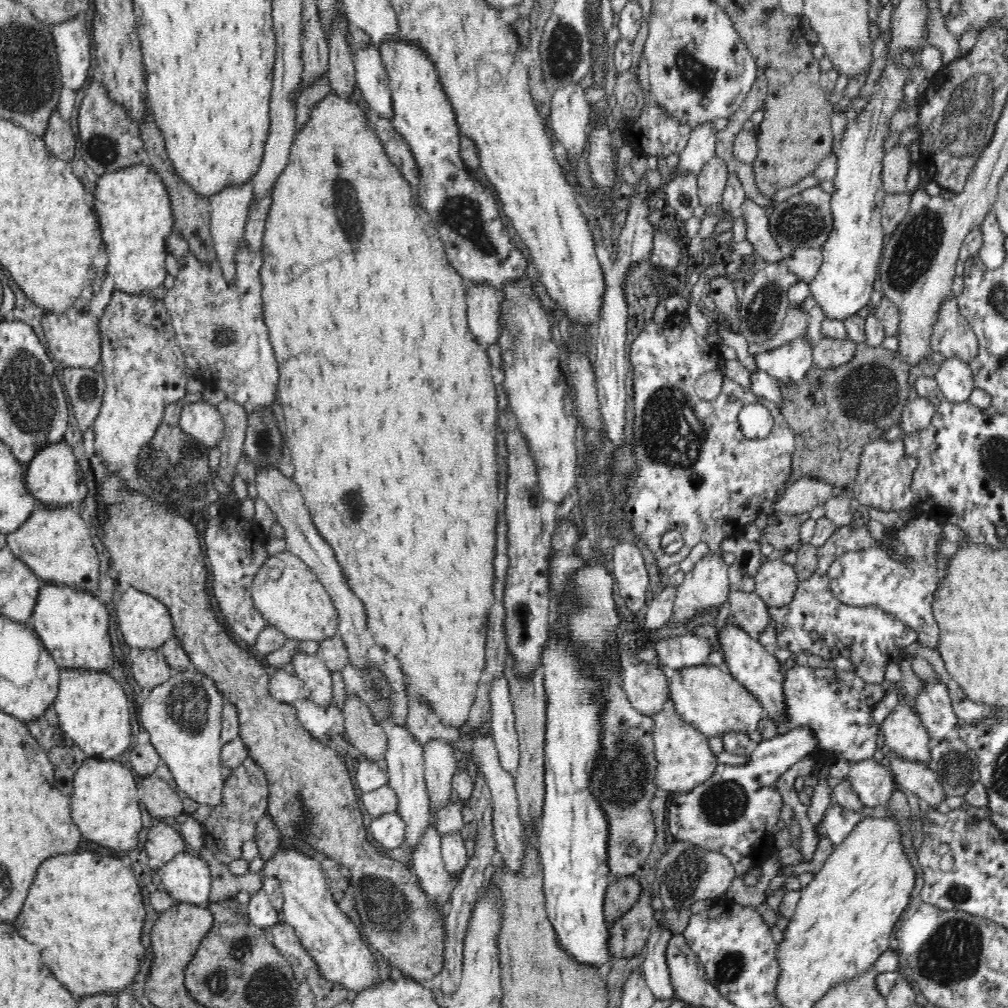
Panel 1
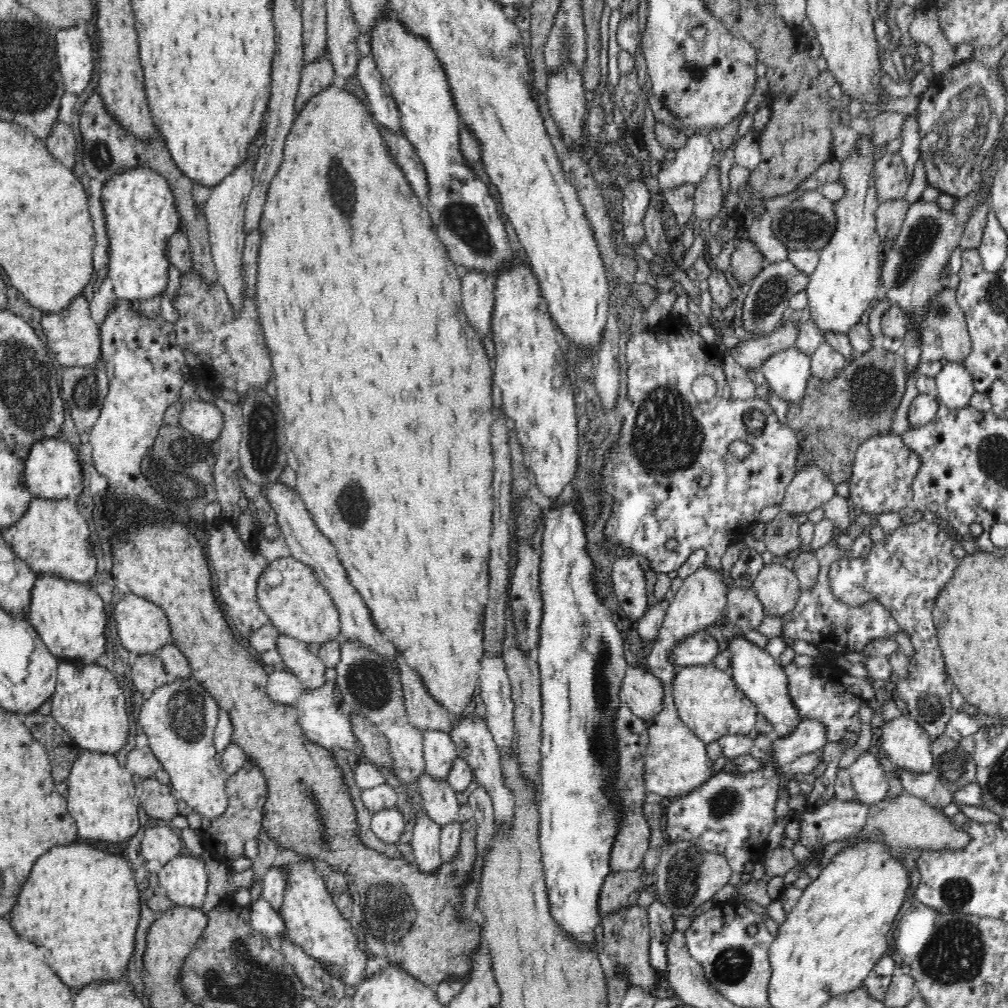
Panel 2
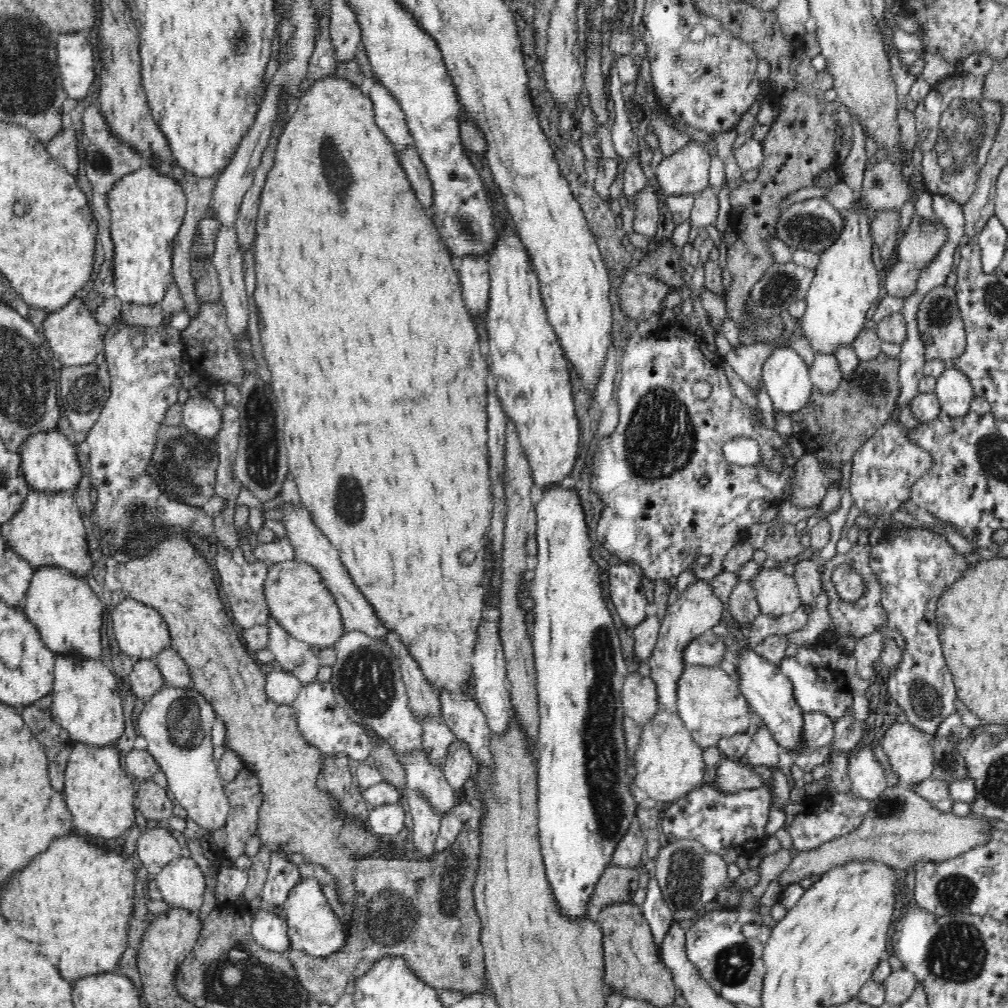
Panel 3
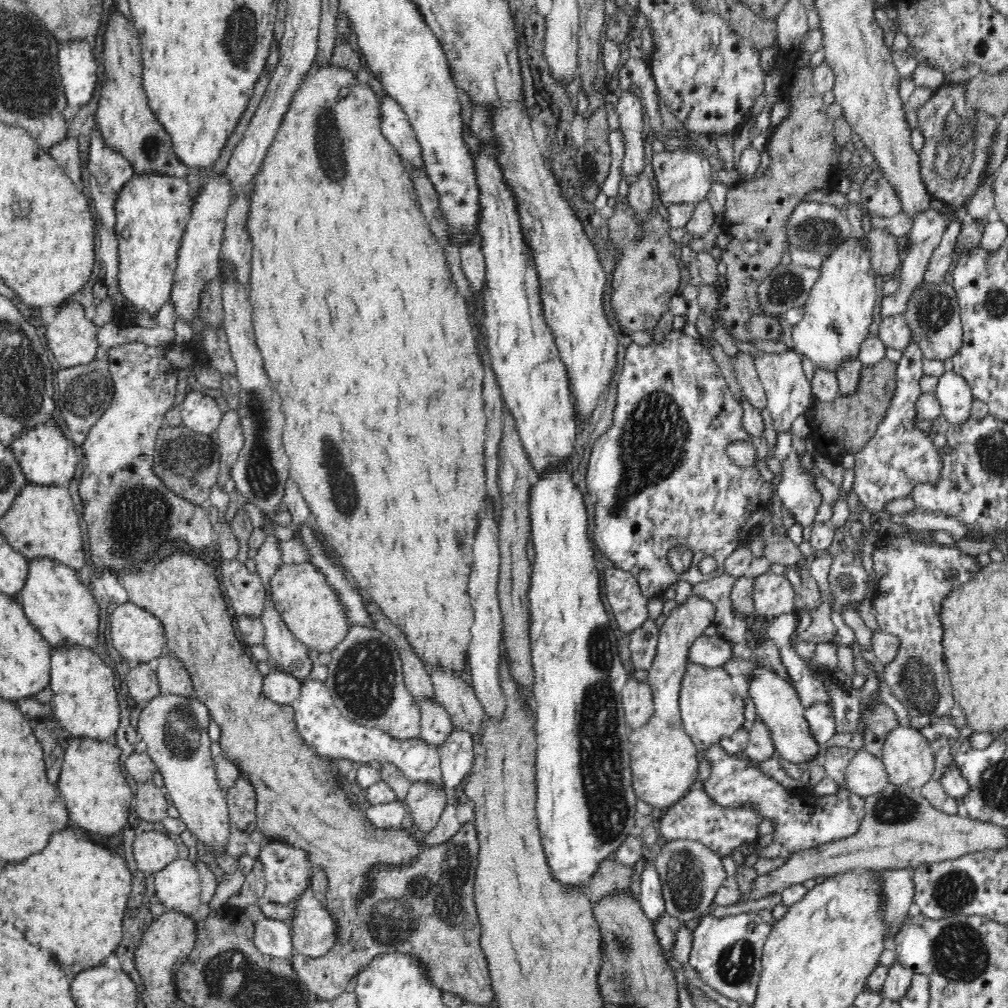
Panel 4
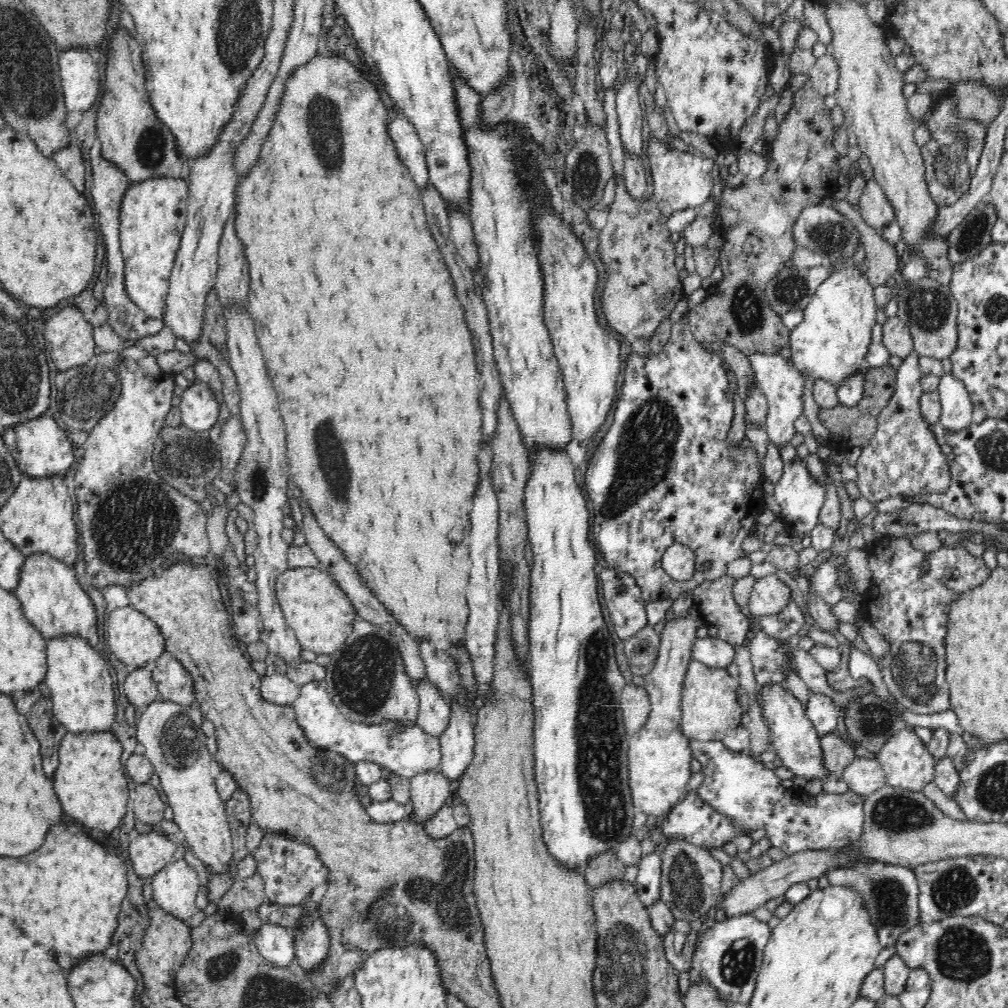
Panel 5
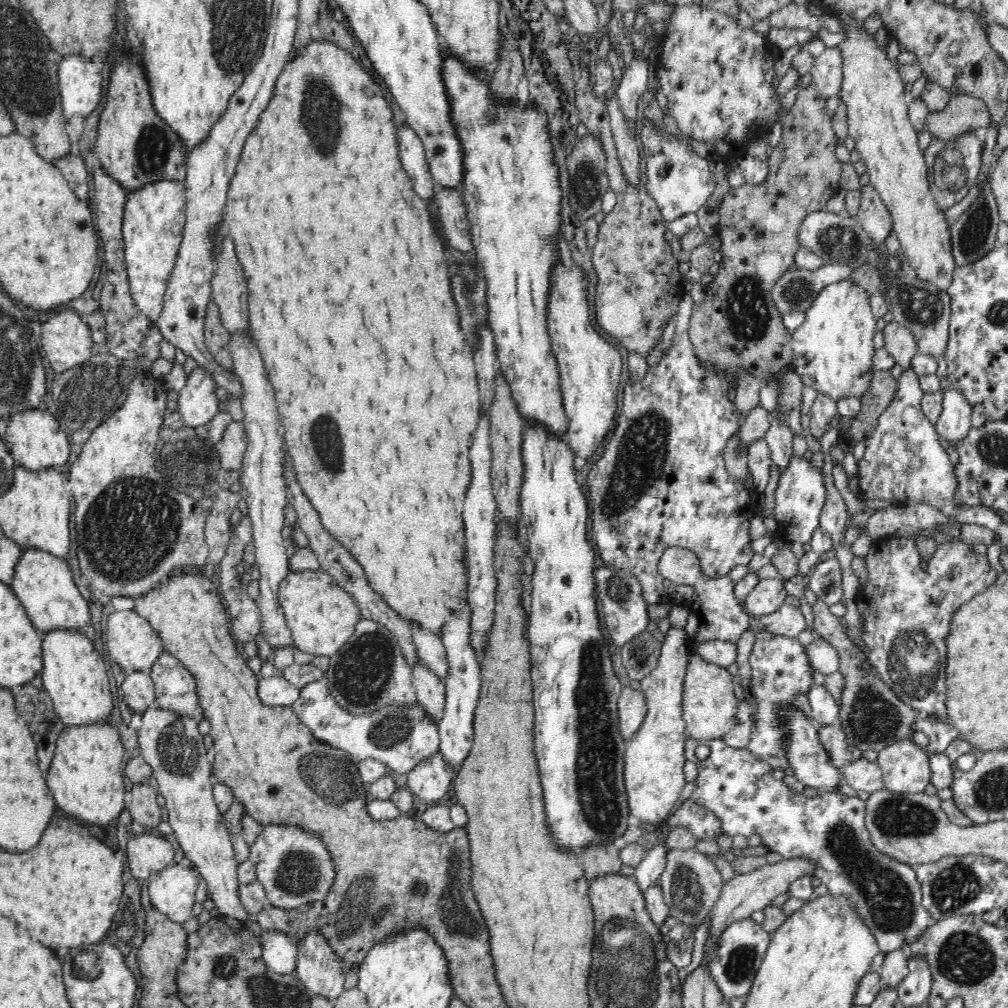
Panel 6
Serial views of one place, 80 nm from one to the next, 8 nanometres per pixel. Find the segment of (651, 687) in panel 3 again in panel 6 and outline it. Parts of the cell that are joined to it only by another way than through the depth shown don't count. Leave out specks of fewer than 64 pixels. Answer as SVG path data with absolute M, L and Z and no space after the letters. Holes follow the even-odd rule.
M623 687L617 702L618 707L618 732L622 738L629 740L642 726L646 716L646 699L640 689Z

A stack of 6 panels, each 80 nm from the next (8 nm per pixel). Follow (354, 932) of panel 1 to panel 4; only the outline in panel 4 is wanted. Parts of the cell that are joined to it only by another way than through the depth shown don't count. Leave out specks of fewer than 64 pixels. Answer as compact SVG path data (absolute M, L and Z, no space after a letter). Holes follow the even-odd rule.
M310 889L300 895L294 905L294 918L289 923L294 952L300 953L306 958L323 957L334 946L334 940L336 940L336 935L334 935L335 925L331 920L330 913L328 913L324 904L312 896Z

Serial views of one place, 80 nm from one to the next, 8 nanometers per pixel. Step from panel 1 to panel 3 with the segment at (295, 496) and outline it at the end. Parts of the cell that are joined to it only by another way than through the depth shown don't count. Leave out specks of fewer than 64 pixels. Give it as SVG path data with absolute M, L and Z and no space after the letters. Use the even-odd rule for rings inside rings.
M286 503L283 511L283 523L286 526L287 539L294 547L297 554L296 558L316 567L319 575L323 578L324 584L336 599L345 630L359 630L372 638L386 638L388 632L383 623L377 617L375 610L362 594L362 591L354 584L352 577L339 557L339 552L330 544L330 539L326 538L312 521L312 516L308 513L308 510L304 507L295 508L295 506Z

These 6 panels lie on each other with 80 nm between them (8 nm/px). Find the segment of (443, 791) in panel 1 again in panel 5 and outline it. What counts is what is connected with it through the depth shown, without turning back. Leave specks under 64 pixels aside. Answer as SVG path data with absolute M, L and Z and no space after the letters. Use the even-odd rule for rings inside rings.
M427 677L420 678L414 686L418 693L419 708L416 724L432 736L446 730L450 718L450 704L443 692Z

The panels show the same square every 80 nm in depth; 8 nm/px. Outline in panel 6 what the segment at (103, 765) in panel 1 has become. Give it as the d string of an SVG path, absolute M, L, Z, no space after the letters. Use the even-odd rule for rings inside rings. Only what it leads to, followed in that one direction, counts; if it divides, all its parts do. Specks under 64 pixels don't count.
M105 722L92 724L66 724L56 736L56 748L46 774L47 787L52 792L56 806L75 820L106 826L116 823L126 807L124 776L122 772L124 747L117 727Z

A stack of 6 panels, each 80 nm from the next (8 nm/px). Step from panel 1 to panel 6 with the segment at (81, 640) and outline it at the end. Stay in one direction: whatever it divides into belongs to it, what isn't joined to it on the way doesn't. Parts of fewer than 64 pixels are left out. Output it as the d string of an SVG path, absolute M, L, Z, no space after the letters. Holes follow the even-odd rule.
M28 547L20 554L14 570L9 587L22 603L32 624L41 633L76 629L82 633L89 633L90 638L94 638L94 632L88 632L90 626L88 602L80 595L72 578L72 570L64 560L49 552Z

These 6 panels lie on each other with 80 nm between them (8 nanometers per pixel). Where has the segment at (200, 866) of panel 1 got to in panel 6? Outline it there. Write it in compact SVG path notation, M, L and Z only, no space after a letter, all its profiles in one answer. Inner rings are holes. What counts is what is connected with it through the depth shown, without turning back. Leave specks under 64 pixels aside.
M186 863L164 868L150 876L149 881L149 898L154 909L180 925L192 917L199 882Z

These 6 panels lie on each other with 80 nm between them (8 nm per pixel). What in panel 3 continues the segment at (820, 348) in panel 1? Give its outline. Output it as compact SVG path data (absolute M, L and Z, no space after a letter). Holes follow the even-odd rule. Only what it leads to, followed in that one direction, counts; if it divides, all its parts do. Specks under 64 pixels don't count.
M815 355L814 362L809 369L809 376L814 389L818 390L822 396L834 394L843 380L834 355Z

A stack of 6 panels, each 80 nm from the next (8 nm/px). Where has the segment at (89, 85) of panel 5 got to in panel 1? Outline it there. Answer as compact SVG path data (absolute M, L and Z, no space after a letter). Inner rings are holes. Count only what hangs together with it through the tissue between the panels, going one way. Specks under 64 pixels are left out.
M84 21L58 24L52 28L56 40L61 81L64 87L78 91L88 80L90 72L90 34L86 32Z

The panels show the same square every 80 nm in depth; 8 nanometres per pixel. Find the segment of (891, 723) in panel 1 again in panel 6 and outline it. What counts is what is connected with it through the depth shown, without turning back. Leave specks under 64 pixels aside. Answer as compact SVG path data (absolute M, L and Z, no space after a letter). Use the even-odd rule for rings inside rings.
M904 739L883 748L878 755L882 771L882 788L899 795L913 795L931 783L931 772L926 749Z

